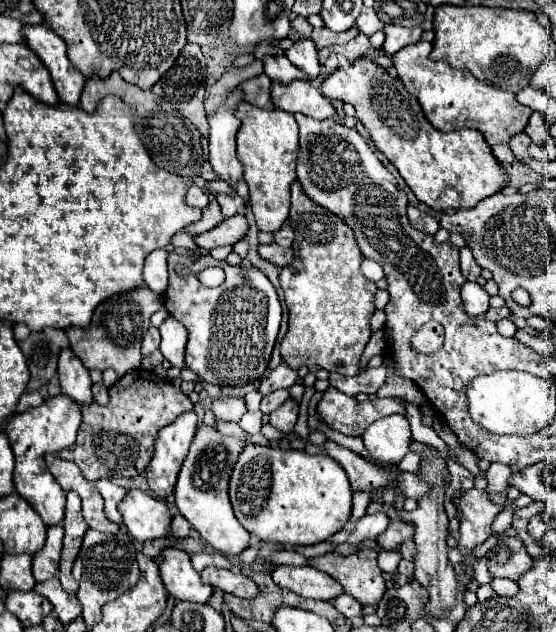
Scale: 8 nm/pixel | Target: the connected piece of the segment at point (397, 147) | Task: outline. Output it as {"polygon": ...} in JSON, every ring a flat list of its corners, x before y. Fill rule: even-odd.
{"polygon":[[368,57,356,59,346,69,336,69,322,81,322,95,328,99,338,99,356,107,356,115,362,125,368,129,374,145,382,151,390,163,400,171,406,185,412,189,418,201,426,203,434,211,444,209,468,209,474,207,478,201,494,195,502,187,506,187,508,177,502,165,494,159,490,145,486,143,484,135,476,129,460,129,460,131,440,131,436,129,422,113,422,107,416,97,410,97,398,77,392,77,384,67,376,65]]}

